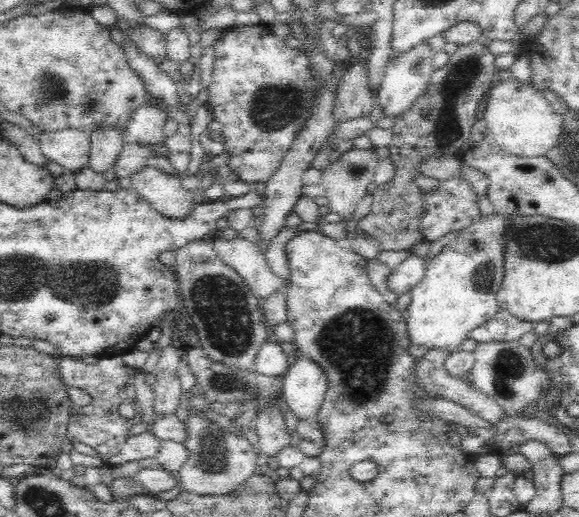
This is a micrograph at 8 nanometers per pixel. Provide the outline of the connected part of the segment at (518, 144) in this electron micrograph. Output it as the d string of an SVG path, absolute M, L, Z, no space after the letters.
M513 77L496 81L492 86L483 120L495 147L517 157L545 157L558 144L563 122L562 115L556 113L531 82L521 82Z

